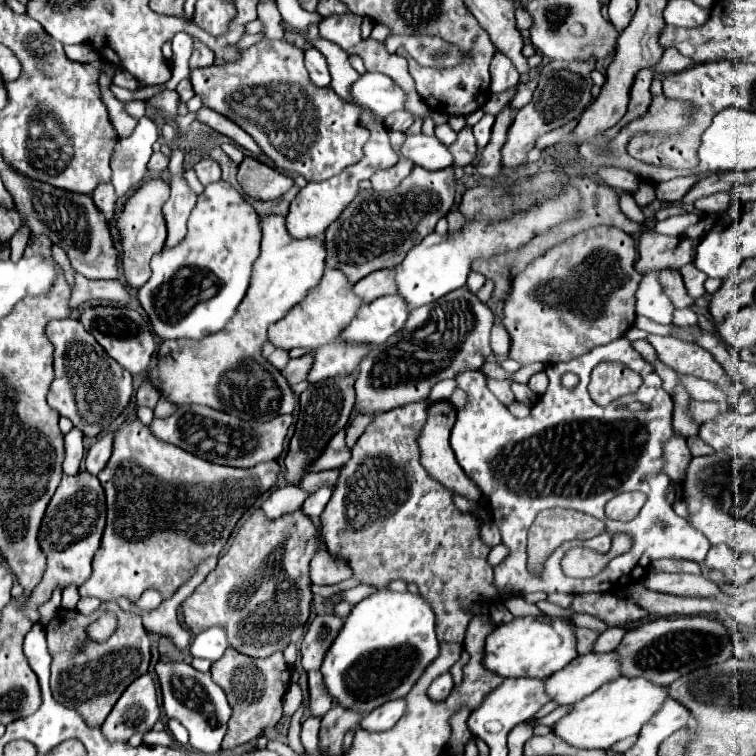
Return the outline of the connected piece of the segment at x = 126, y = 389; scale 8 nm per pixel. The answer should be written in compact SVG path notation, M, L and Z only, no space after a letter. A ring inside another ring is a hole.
M52 320L46 326L46 336L54 344L56 378L48 392L48 404L72 420L72 424L86 436L98 436L114 424L132 398L132 374L122 368L106 350L84 330L78 320Z

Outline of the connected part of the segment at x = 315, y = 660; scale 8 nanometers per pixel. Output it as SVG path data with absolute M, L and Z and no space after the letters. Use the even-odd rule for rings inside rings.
M328 614L328 616L316 616L310 622L308 632L306 632L306 636L302 640L302 646L300 646L304 670L318 670L320 668L322 658L324 658L326 650L332 646L334 638L338 636L342 624L344 622L338 620L332 614Z

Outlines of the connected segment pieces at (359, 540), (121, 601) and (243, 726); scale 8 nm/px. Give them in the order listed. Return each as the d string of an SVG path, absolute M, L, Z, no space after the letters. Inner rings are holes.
M422 400L418 404L406 404L374 416L366 432L352 448L352 458L340 468L338 484L334 486L332 498L320 516L322 536L332 554L340 554L350 562L354 568L354 578L358 578L362 584L386 588L392 580L414 582L420 594L424 594L426 602L430 602L434 608L438 640L464 642L466 626L470 622L470 614L466 614L464 608L480 600L490 604L500 596L500 592L492 586L492 566L486 560L490 546L480 540L478 522L470 514L460 512L452 502L452 492L430 478L420 464L416 438L428 406L430 400Z
M208 558L206 562L202 562L202 566L198 566L198 572L194 574L192 582L184 584L170 600L164 600L164 602L162 602L156 610L152 610L152 612L140 612L136 604L132 604L132 602L126 598L119 598L116 602L124 611L134 612L142 616L144 628L146 628L148 632L154 632L160 635L168 634L168 636L172 636L172 638L178 642L178 648L186 648L186 646L190 644L190 634L178 624L178 618L176 618L178 606L194 592L194 588L210 574L210 570L214 570L216 560L218 560L218 558Z
M228 648L224 656L212 664L212 680L226 692L228 704L232 708L222 750L230 750L238 744L258 738L262 730L276 726L282 718L282 696L290 684L290 672L280 652L266 660L256 660Z

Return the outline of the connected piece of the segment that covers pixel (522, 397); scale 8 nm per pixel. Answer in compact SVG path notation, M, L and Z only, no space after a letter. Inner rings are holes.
M512 384L512 392L514 392L516 400L526 406L534 406L534 402L538 400L538 396L526 384Z

